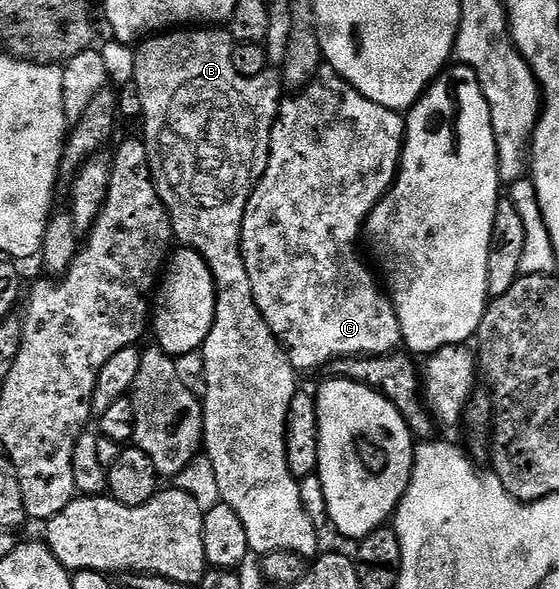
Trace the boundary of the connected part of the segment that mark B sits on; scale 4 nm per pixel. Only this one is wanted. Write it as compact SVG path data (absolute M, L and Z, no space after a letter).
M176 28L171 32L161 32L155 36L149 36L139 43L140 51L136 54L136 82L135 89L139 90L140 98L144 102L144 112L142 123L144 122L144 131L142 137L144 143L148 146L148 161L152 167L152 178L156 181L156 190L163 200L164 206L168 209L168 216L172 220L173 231L178 235L185 247L198 251L208 262L212 269L212 275L216 281L216 322L210 328L210 336L204 342L202 353L205 360L204 381L208 385L208 390L202 397L204 407L204 440L203 449L206 451L206 457L212 462L214 472L217 473L218 488L220 497L225 504L234 508L238 516L243 521L248 536L249 547L256 548L260 546L259 553L266 555L271 550L289 550L298 552L309 560L315 559L321 553L320 534L321 531L314 524L314 520L308 514L308 507L303 500L303 494L300 491L300 482L290 472L288 463L288 413L292 407L294 396L298 392L296 386L296 377L298 371L292 365L287 353L280 341L272 335L272 330L266 324L258 304L254 300L254 292L250 288L250 276L246 272L244 256L240 252L240 237L244 227L244 213L248 207L248 201L252 199L252 194L256 190L256 185L260 183L260 178L266 172L268 167L268 157L272 151L272 125L276 122L277 110L280 109L282 101L282 86L279 81L272 82L268 90L263 86L260 78L247 78L234 68L234 52L237 43L234 41L231 33L224 28Z

